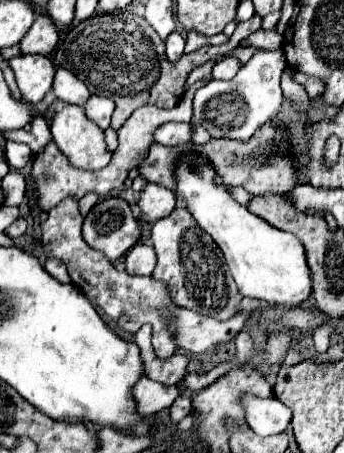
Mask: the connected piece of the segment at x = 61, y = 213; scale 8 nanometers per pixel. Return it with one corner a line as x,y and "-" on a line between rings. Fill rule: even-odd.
65,197
61,205
55,205
53,209
47,211
47,219
41,225
43,227
43,237
41,245
43,251
55,259
61,259
67,265
71,281
91,299
95,305
99,305
111,321
117,323
123,331
135,335
143,323
151,323
153,327
153,349
159,359
167,359
175,353
173,337
167,331
167,321
161,317
161,307
173,305
169,297
169,289
151,277
133,277
127,271
115,269
105,255
97,253
95,249
89,249
81,237
81,225
83,217
79,213
79,205
75,197

